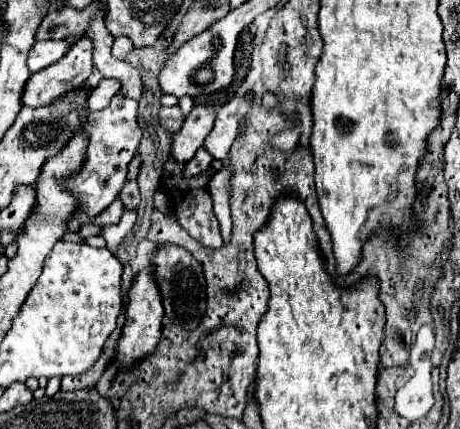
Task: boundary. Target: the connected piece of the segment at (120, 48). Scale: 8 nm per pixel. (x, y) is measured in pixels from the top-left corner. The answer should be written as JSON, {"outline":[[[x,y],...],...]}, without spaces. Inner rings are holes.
{"outline":[[[118,37],[112,45],[112,55],[120,61],[124,61],[130,55],[130,51],[134,51],[134,43],[130,43],[130,39],[126,37]]]}

